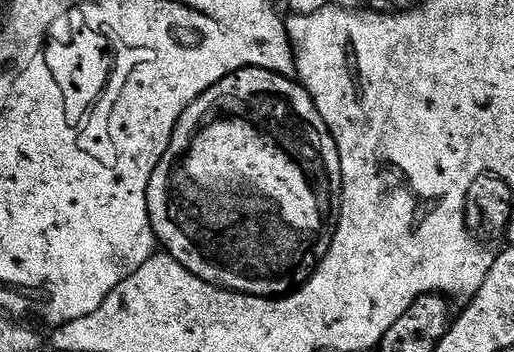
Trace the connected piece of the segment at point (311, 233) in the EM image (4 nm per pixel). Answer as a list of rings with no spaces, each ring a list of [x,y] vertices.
[[[244,68],[211,86],[181,115],[171,138],[171,146],[167,146],[167,154],[163,154],[159,166],[155,166],[155,174],[151,174],[151,182],[147,186],[147,210],[153,233],[164,255],[175,258],[175,262],[183,265],[188,272],[203,278],[203,282],[227,288],[231,292],[241,292],[244,296],[276,297],[304,284],[329,252],[337,219],[341,216],[341,159],[337,143],[323,122],[315,102],[296,79],[262,68]]]

